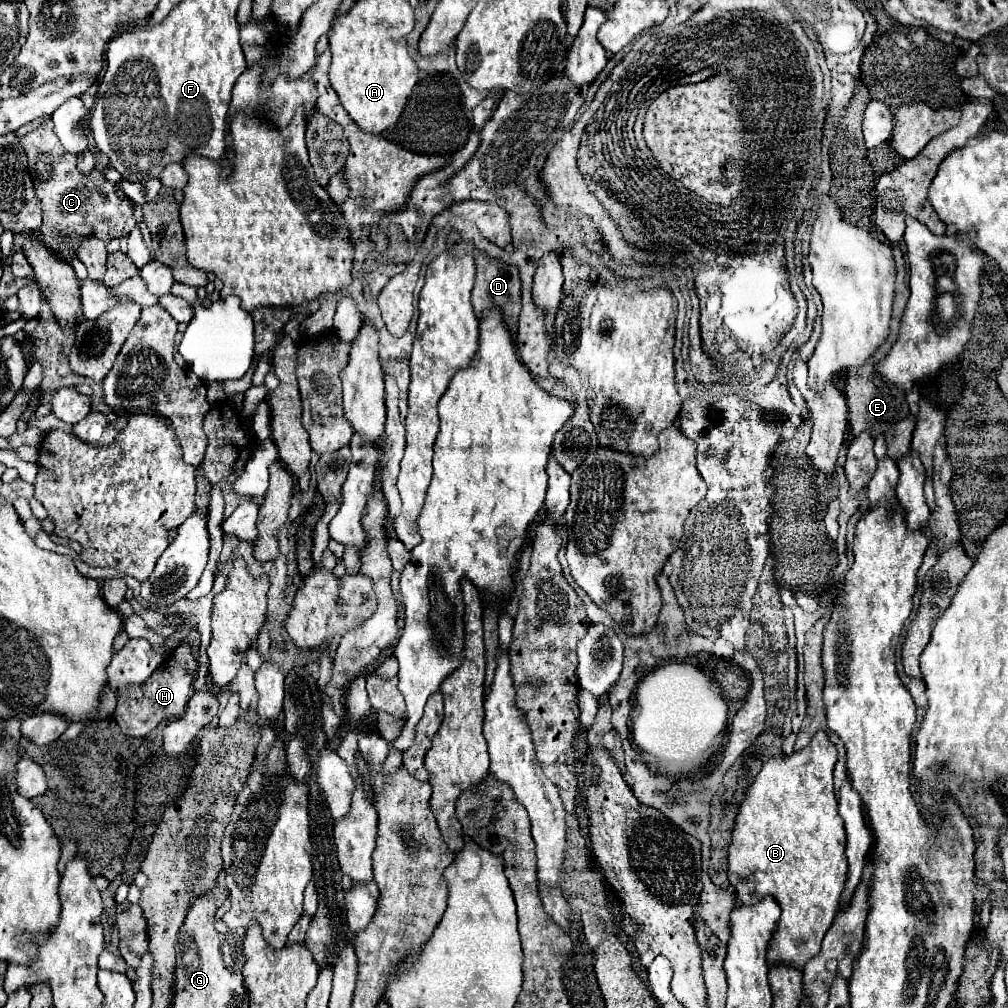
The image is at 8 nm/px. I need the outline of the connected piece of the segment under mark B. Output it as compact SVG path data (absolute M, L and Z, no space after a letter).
M819 731L813 741L793 753L793 755L781 755L781 757L773 757L769 759L763 769L759 771L757 779L753 781L751 789L747 791L747 797L745 801L741 803L739 807L739 813L737 813L737 819L735 819L735 827L733 827L733 843L729 847L729 881L731 885L735 887L735 893L737 897L741 899L743 905L753 905L753 903L759 903L765 895L773 897L779 907L781 907L781 919L779 919L779 927L771 939L771 945L769 945L769 951L767 951L767 963L769 965L777 965L777 963L783 963L783 965L793 965L797 969L803 969L803 965L815 957L819 951L821 951L821 941L827 933L827 929L831 927L835 915L839 913L839 907L841 907L841 893L843 893L843 887L845 887L845 881L847 881L847 859L845 859L845 827L843 827L843 819L839 817L839 811L837 811L837 799L835 799L835 791L833 791L833 767L837 763L837 749L835 745L831 745L829 737Z

